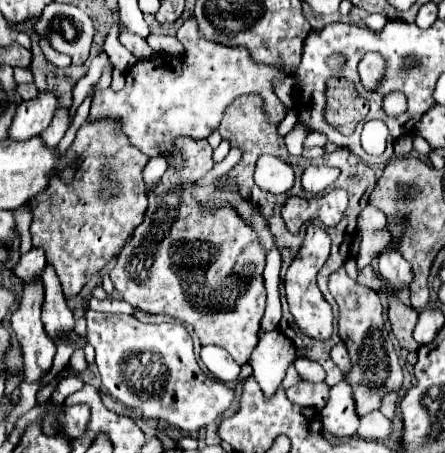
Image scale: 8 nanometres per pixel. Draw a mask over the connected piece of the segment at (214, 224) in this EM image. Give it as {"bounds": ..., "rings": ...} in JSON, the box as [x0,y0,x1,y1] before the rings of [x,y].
{"bounds":[110,137,266,365],"rings":[[[184,137],[184,141],[180,141],[180,157],[184,157],[180,173],[172,173],[170,165],[158,185],[148,191],[148,209],[144,221],[140,227],[136,227],[134,235],[122,247],[118,261],[114,261],[110,267],[110,279],[116,291],[122,293],[124,301],[128,301],[132,307],[146,313],[162,313],[192,325],[202,345],[218,345],[226,349],[238,365],[244,365],[258,343],[260,319],[264,315],[266,289],[262,273],[266,267],[266,251],[258,233],[232,205],[210,209],[192,199],[196,181],[214,167],[212,147],[208,141],[190,141]]]}

